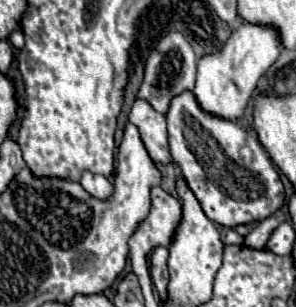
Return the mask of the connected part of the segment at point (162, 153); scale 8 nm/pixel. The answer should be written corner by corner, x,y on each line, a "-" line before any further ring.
135,100
129,122
133,122
139,128
141,140
157,164
169,164
169,142
167,142
167,122
161,114
157,114
145,100

